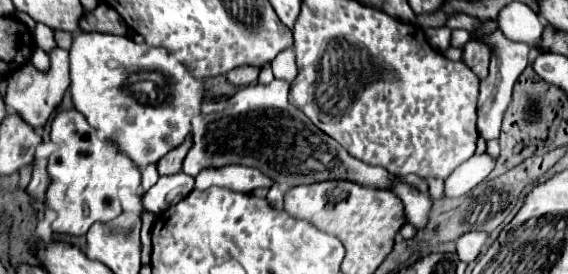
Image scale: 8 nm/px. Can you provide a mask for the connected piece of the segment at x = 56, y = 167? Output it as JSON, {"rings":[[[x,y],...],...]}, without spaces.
{"rings":[[[60,110],[52,118],[50,140],[56,148],[48,158],[50,184],[46,188],[44,206],[46,210],[56,212],[52,230],[56,234],[86,236],[94,222],[110,222],[122,212],[118,190],[128,188],[130,192],[136,192],[136,186],[140,186],[140,172],[116,150],[116,146],[102,142],[78,110]]]}

